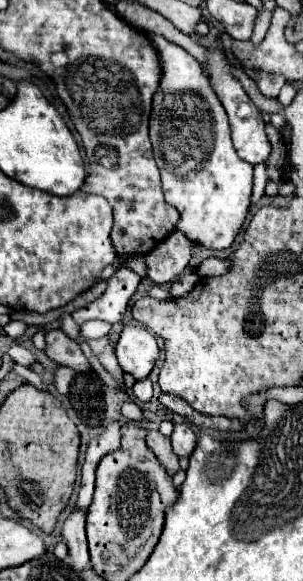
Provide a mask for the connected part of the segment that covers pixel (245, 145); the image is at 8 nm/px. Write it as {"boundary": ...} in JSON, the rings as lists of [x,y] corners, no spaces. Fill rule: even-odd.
{"boundary":[[[206,44],[210,50],[212,50],[212,56],[210,56],[210,82],[212,82],[212,88],[216,90],[216,96],[220,98],[222,106],[226,108],[228,112],[228,118],[230,118],[230,128],[232,128],[232,142],[234,142],[234,148],[238,152],[238,156],[250,164],[260,164],[260,162],[266,162],[268,156],[270,156],[270,142],[266,138],[266,132],[264,132],[264,120],[262,120],[262,114],[260,110],[252,104],[252,100],[248,98],[248,94],[244,92],[244,88],[240,86],[240,82],[232,76],[232,72],[228,70],[228,60],[224,56],[224,50],[222,46],[218,44]]]}

